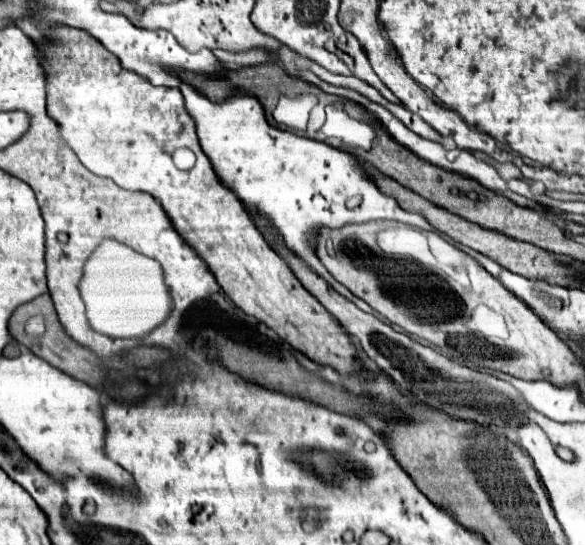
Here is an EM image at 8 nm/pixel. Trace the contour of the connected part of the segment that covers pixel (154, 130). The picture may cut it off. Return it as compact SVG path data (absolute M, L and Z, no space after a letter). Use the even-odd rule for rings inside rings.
M59 25L53 29L53 33L55 41L47 43L43 55L43 67L47 73L47 113L59 123L61 139L75 151L79 161L89 171L113 179L121 189L153 195L167 213L177 233L207 263L223 293L243 313L267 325L287 345L291 345L291 349L303 353L311 361L329 365L339 373L359 373L363 369L363 357L355 341L347 335L339 321L335 321L335 317L299 283L289 265L271 249L271 245L267 245L265 237L255 227L241 201L219 183L211 163L207 161L207 155L199 147L195 121L187 113L179 89L155 87L137 73L123 69L119 61L111 53L107 53L107 49L103 49L103 45L95 41L87 31ZM179 147L191 149L197 157L195 165L189 171L177 169L173 163L173 151Z

